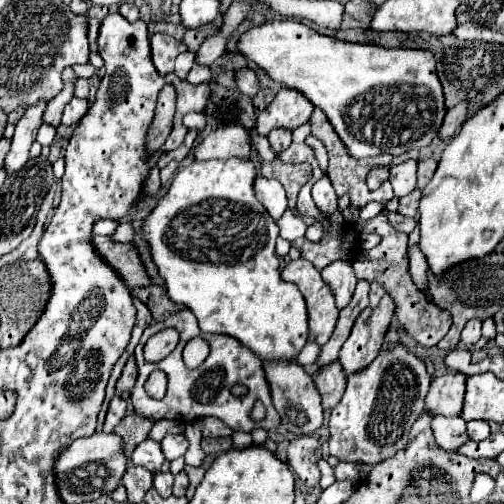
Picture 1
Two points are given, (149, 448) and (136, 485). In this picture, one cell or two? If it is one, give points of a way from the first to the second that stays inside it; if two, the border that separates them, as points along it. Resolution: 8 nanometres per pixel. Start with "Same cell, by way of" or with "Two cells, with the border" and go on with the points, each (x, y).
Two cells, with the border (129, 463), (141, 467), (146, 467), (149, 471), (151, 471), (151, 473), (154, 474)

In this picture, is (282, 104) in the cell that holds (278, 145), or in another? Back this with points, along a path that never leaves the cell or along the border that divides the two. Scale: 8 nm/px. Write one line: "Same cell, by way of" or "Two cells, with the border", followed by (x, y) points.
Two cells, with the border (267, 136), (268, 134), (270, 134), (272, 130), (275, 130), (276, 128), (284, 127), (285, 129), (292, 130)

